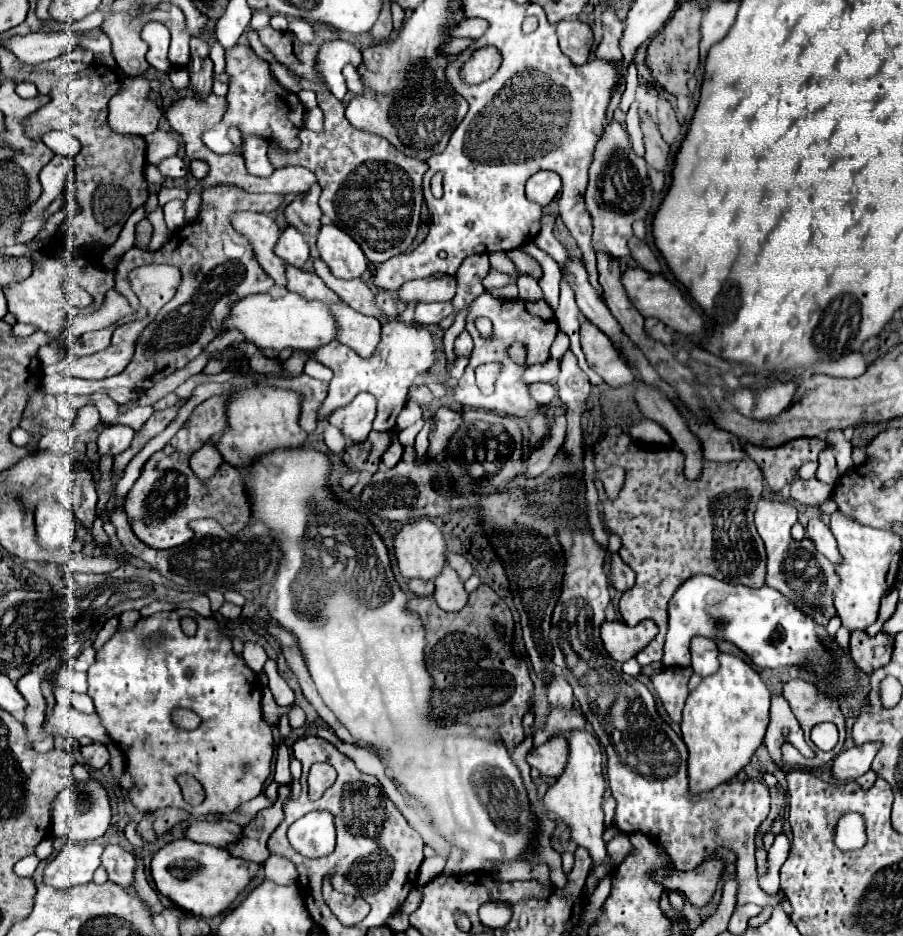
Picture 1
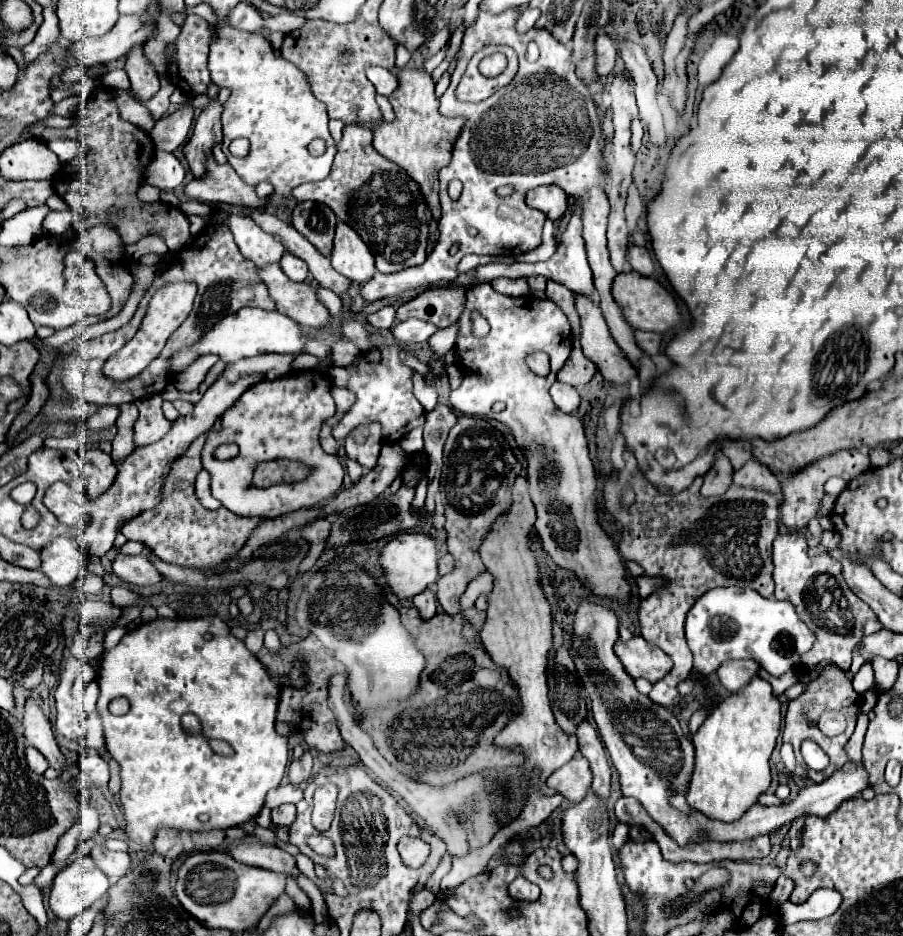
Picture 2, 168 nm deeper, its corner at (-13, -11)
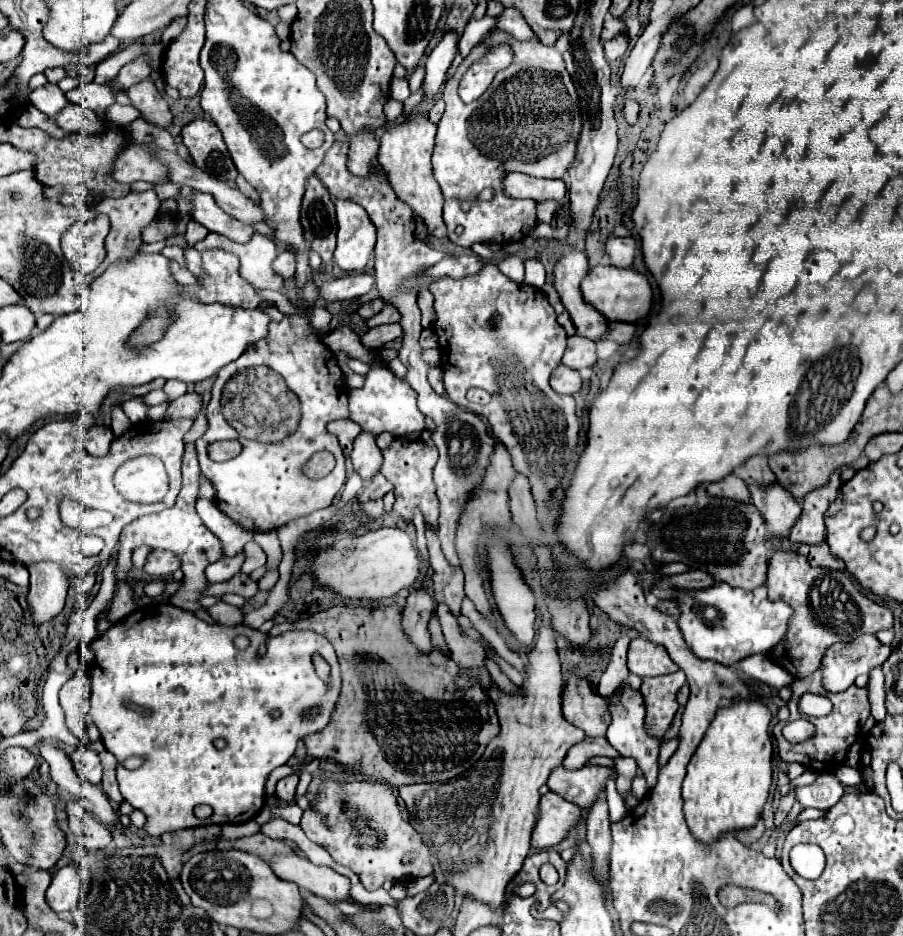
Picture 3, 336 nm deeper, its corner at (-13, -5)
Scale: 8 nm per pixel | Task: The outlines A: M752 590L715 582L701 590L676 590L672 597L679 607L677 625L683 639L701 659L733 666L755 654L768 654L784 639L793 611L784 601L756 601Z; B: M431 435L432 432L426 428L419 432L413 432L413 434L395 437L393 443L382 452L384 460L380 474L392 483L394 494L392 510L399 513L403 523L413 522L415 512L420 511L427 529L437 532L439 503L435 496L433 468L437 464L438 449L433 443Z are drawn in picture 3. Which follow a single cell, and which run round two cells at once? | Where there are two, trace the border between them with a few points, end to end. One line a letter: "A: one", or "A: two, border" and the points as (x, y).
A: one
B: one

